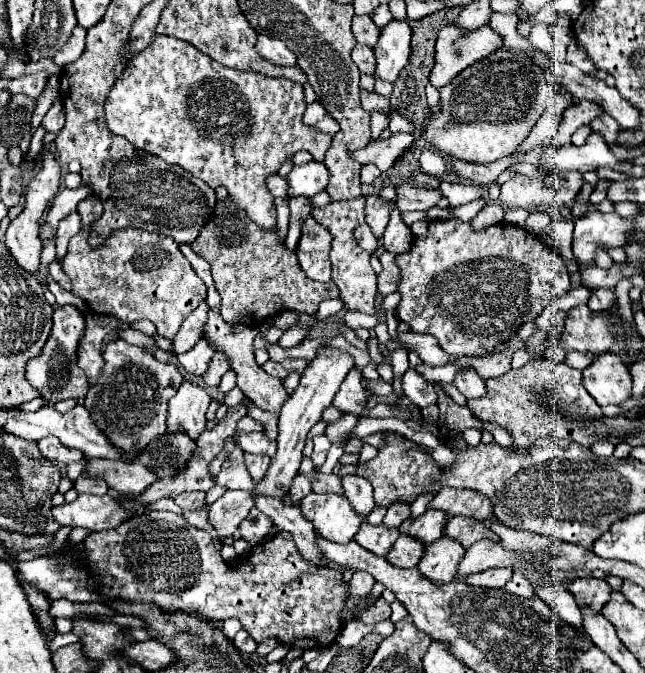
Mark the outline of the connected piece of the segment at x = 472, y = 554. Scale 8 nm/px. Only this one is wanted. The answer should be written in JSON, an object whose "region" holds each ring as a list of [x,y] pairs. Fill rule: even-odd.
{"region":[[[481,539],[473,547],[467,549],[461,565],[459,565],[459,579],[465,579],[467,575],[493,569],[493,567],[519,567],[525,561],[523,555],[517,551],[507,551],[501,547],[501,543],[495,543],[491,539]]]}

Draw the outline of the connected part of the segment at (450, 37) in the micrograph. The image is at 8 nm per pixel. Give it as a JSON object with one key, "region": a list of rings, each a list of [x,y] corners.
{"region":[[[487,25],[467,35],[463,35],[459,27],[443,27],[435,41],[435,67],[431,69],[429,83],[435,89],[445,87],[451,79],[455,79],[455,75],[459,75],[459,71],[491,55],[501,45],[503,39]]]}

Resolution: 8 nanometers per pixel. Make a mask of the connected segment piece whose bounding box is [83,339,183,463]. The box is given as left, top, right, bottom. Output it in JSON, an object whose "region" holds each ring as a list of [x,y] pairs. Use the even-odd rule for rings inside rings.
{"region":[[[121,339],[107,343],[103,359],[103,371],[89,387],[83,405],[91,419],[95,419],[99,431],[121,453],[121,459],[131,463],[153,439],[165,433],[167,403],[183,383],[183,377],[173,363],[159,363],[141,347],[133,347]]]}

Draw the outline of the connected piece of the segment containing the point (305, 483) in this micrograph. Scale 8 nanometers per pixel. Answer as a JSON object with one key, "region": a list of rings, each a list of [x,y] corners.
{"region":[[[297,473],[295,479],[293,479],[291,485],[289,485],[289,491],[287,491],[287,495],[291,495],[291,501],[299,505],[301,499],[313,491],[313,489],[311,489],[311,483],[313,483],[311,477],[305,477],[305,475]]]}

